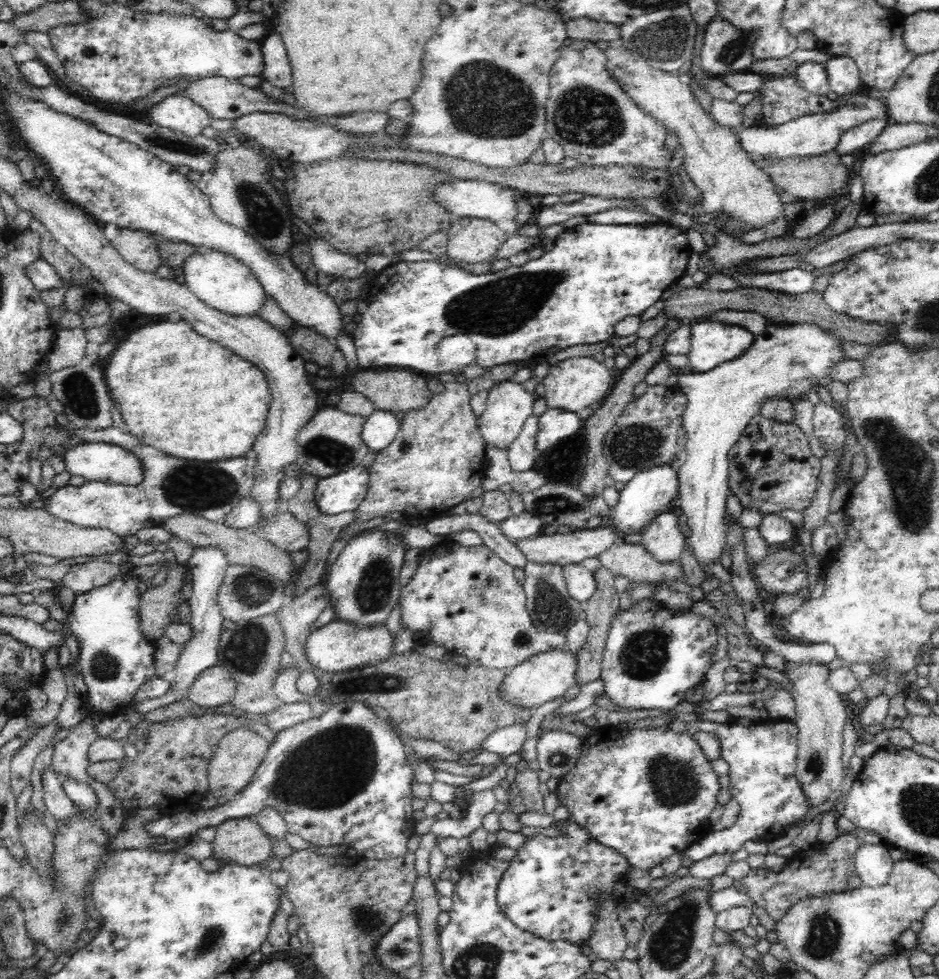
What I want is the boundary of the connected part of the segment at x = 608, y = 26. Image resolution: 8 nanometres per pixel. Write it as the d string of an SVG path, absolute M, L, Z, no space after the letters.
M566 18L567 37L571 41L604 41L615 44L620 40L622 32L620 27L611 23L589 20L586 18L569 19Z

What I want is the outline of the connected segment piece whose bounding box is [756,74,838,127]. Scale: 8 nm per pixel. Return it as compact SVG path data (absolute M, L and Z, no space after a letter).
M793 74L765 76L756 95L762 101L762 126L774 127L806 114L834 112L837 101L830 95L808 92Z

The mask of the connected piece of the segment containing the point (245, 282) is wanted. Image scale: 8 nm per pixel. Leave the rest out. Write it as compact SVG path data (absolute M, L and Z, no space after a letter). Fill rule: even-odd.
M198 246L197 250L198 252L194 252L192 256L187 256L186 262L181 266L181 270L183 270L183 278L185 278L183 280L185 285L210 308L218 309L218 311L228 313L228 315L258 317L259 308L264 304L265 298L268 294L265 292L263 286L259 283L259 280L250 268L237 258L222 252L222 250L218 248L204 248L204 246Z

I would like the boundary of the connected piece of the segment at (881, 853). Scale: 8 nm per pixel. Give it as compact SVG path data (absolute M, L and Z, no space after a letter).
M886 844L860 845L855 852L855 871L866 886L877 887L887 883L894 860Z

